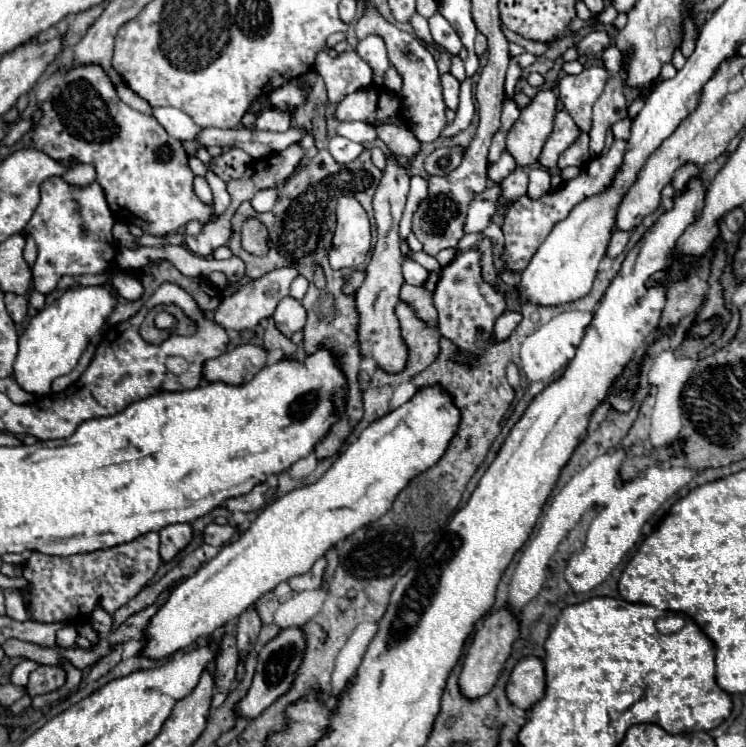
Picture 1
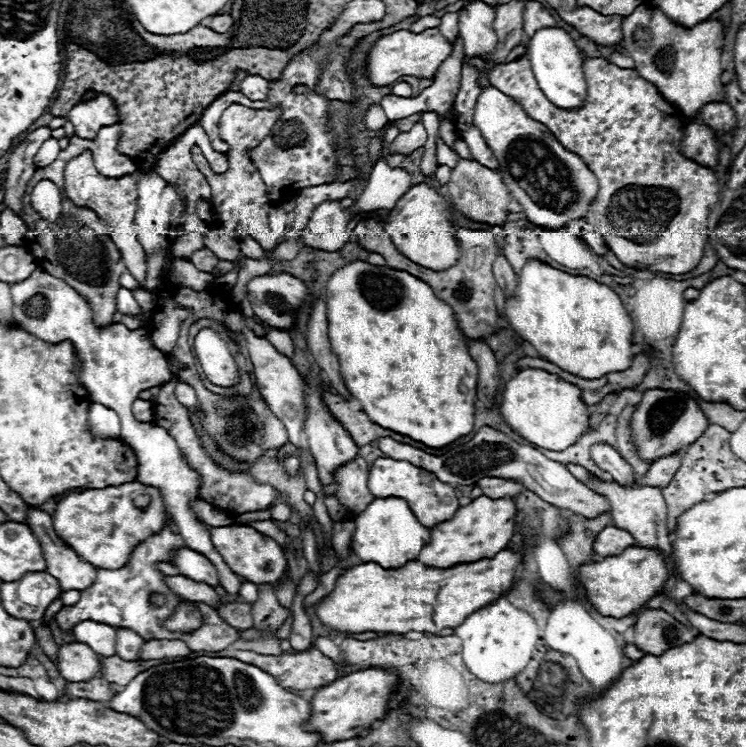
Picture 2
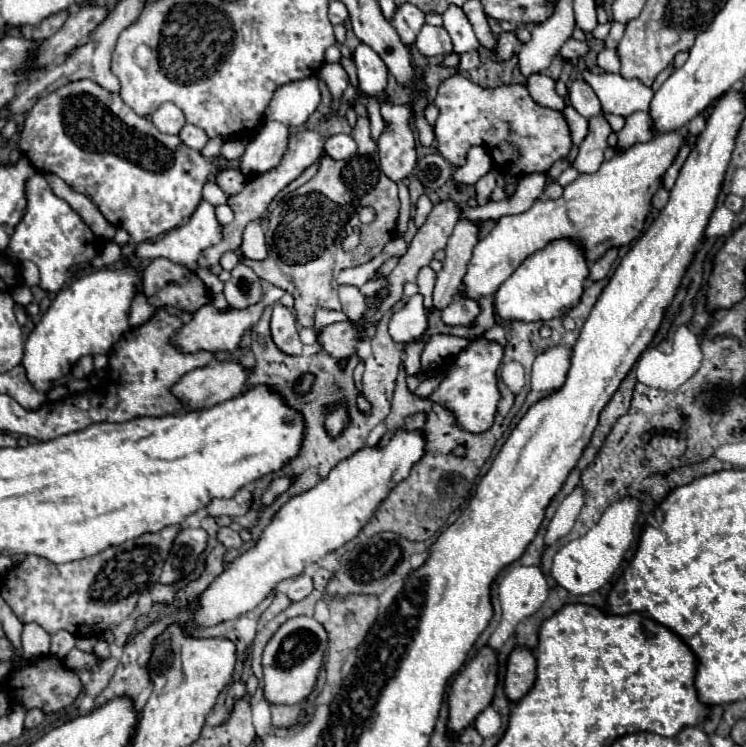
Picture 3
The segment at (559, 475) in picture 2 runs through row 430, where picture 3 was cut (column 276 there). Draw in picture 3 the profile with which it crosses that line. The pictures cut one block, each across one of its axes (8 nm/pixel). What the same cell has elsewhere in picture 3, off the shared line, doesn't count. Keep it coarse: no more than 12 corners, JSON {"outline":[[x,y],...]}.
{"outline":[[274,478],[260,496],[262,508],[272,506],[294,478]]}

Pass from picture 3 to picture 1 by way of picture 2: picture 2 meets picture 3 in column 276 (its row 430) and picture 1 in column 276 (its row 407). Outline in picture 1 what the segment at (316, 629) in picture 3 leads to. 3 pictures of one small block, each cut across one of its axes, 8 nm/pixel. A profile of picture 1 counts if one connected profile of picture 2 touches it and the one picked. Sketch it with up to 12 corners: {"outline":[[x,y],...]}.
{"outline":[[300,628],[258,654],[236,716],[254,720],[292,684],[304,654]]}

